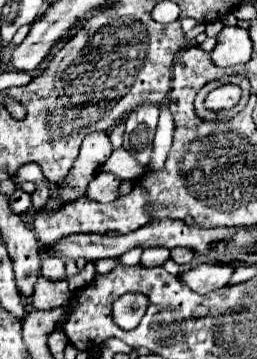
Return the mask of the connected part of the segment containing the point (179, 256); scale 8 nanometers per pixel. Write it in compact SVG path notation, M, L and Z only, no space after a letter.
M174 247L172 249L172 259L178 263L178 265L188 265L194 257L194 251L192 249L186 249L186 247Z

